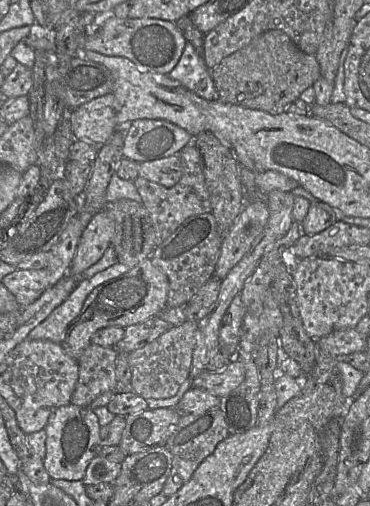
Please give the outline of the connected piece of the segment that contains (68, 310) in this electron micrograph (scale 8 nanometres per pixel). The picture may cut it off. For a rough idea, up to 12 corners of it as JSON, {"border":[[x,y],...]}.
{"border":[[117,262],[81,277],[69,297],[28,335],[61,343],[88,295],[131,268]]}

